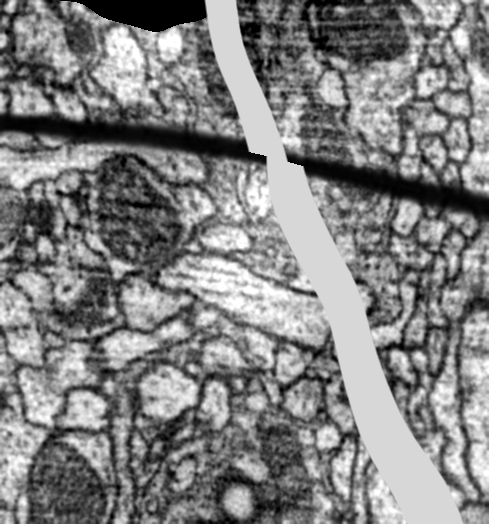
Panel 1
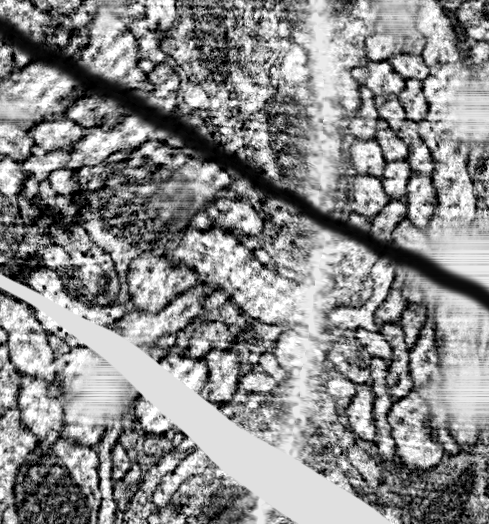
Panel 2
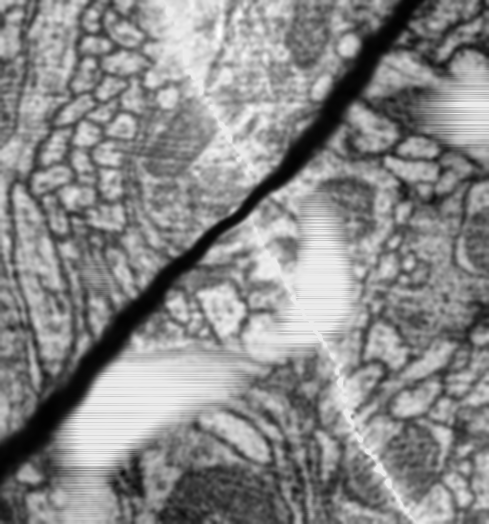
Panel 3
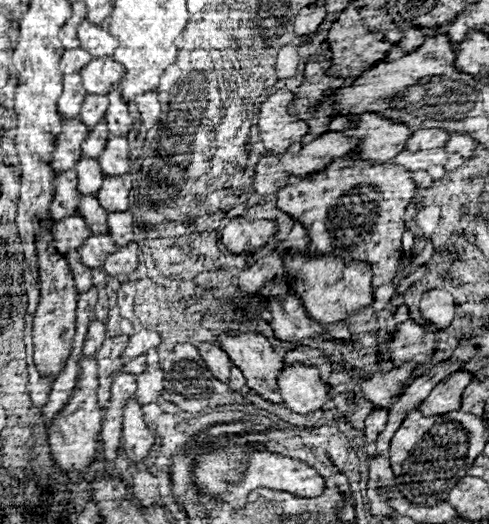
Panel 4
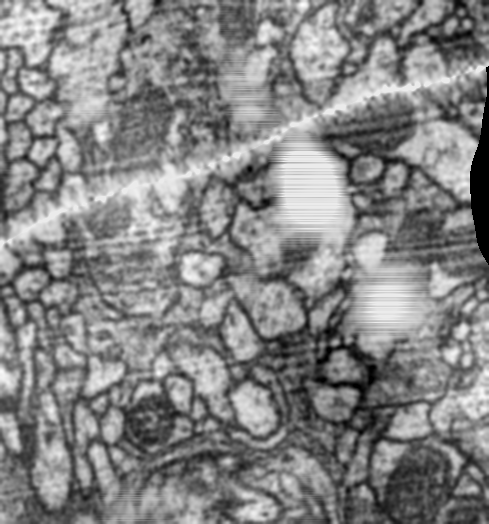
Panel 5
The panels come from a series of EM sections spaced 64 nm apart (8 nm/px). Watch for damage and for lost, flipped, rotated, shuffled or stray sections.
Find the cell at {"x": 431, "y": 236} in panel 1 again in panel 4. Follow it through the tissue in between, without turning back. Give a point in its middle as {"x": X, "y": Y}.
{"x": 93, "y": 253}

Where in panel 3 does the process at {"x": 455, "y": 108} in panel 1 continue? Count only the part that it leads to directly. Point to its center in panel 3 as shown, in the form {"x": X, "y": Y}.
{"x": 93, "y": 45}

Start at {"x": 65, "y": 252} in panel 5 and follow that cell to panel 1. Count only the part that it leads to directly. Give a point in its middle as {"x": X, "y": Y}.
{"x": 409, "y": 213}

